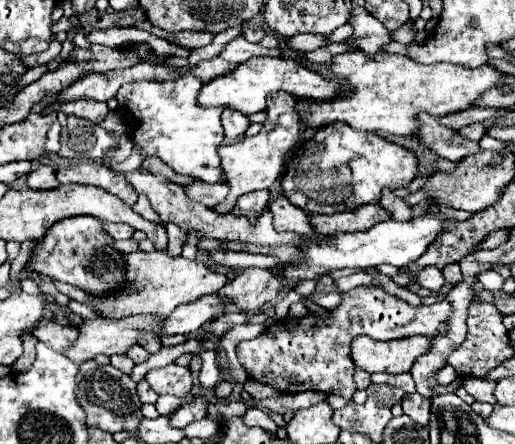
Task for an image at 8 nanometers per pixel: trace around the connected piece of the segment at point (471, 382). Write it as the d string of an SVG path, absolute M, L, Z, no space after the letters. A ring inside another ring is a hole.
M466 377L463 381L464 389L472 395L476 401L492 403L494 407L498 405L498 403L496 403L496 397L494 397L495 386L495 381L485 378Z

